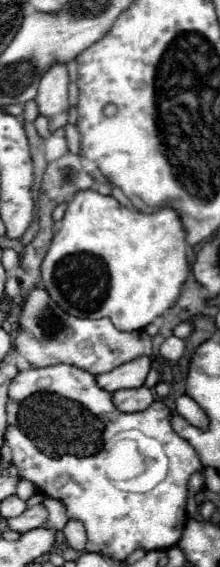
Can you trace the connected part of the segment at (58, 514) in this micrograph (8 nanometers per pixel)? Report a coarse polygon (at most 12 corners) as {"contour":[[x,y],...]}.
{"contour":[[46,497],[46,527],[62,529],[68,521],[62,501]]}

